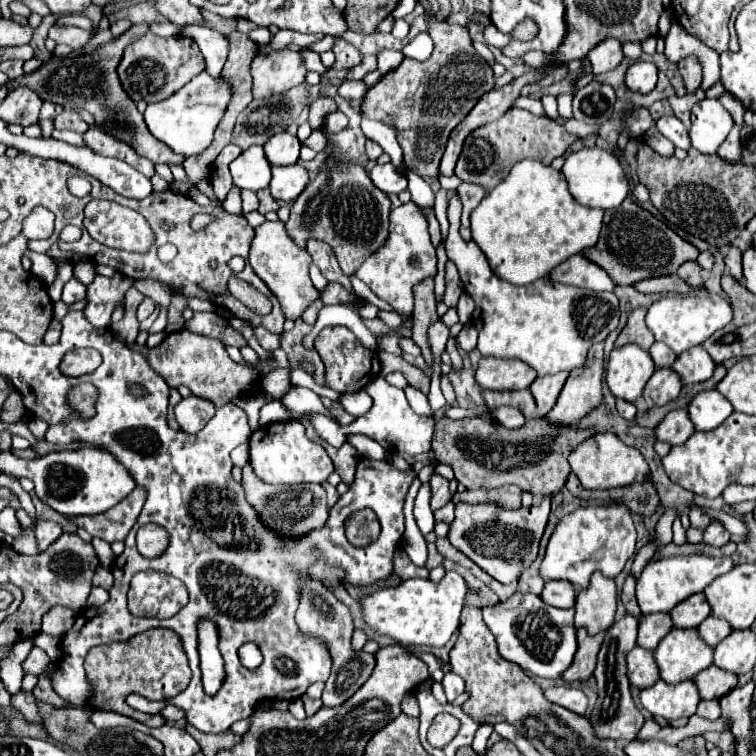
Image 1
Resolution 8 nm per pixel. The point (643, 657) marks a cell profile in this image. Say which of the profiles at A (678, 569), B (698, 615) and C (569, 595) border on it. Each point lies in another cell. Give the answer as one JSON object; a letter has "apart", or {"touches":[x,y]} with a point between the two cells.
{"A":"apart","B":"apart","C":"apart"}

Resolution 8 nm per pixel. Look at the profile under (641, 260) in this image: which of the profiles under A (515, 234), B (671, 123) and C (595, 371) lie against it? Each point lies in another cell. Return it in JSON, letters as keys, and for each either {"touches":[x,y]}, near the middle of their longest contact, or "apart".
{"A":{"touches":[599,233]},"B":"apart","C":"apart"}

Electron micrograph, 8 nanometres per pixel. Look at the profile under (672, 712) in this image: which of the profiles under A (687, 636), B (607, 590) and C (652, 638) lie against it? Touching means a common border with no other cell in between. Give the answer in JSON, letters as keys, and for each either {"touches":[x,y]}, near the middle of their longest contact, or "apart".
{"A":{"touches":[674,683]},"B":"apart","C":"apart"}

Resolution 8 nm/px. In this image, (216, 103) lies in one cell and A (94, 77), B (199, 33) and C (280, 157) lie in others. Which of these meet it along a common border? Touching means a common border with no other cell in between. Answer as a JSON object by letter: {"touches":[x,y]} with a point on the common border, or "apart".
{"A":{"touches":[160,140]},"B":{"touches":[212,76]},"C":"apart"}

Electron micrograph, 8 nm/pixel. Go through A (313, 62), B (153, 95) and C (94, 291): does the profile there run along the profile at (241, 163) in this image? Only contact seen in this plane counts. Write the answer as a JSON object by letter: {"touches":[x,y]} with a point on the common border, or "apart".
{"A":"apart","B":"apart","C":"apart"}

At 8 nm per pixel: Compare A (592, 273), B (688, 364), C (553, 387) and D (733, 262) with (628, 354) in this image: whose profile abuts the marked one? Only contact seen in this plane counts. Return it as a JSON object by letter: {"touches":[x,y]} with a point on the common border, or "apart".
{"A":"apart","B":"apart","C":"apart","D":"apart"}

